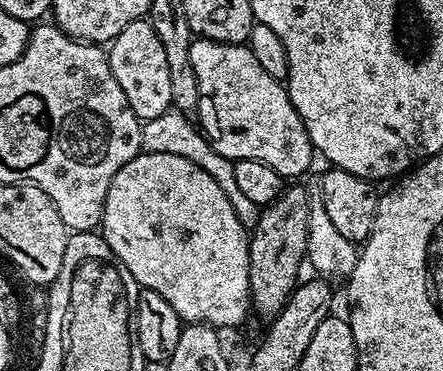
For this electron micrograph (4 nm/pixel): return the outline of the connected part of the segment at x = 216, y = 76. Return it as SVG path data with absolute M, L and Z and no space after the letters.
M194 38L190 41L190 57L192 70L196 70L196 82L200 82L200 102L196 116L202 119L201 131L216 151L231 161L264 162L264 166L272 166L272 170L284 178L302 178L311 171L310 163L316 160L316 153L300 114L296 114L296 106L292 106L286 85L264 71L264 66L256 62L249 46Z

